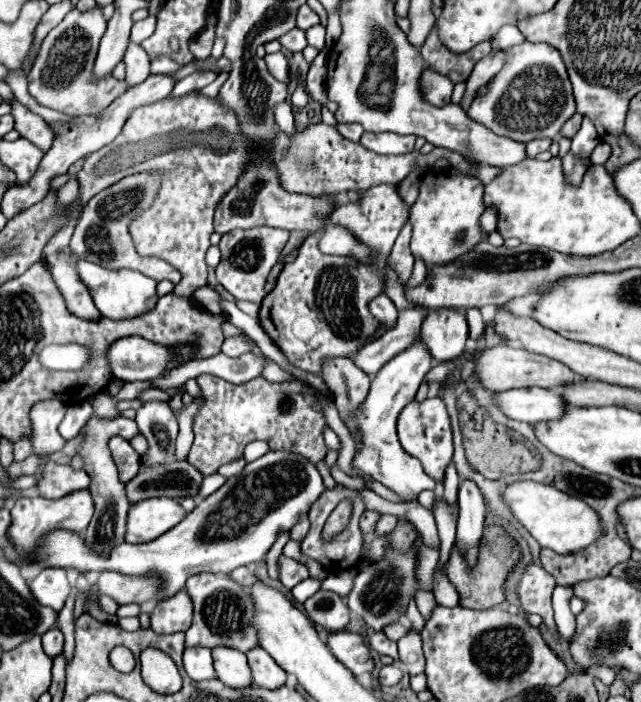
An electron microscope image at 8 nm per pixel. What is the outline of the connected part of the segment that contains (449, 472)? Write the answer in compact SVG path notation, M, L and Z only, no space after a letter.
M450 461L448 467L446 467L446 475L444 475L444 499L446 499L448 503L456 503L458 483L460 483L460 477L458 477L458 473L456 473L454 461Z

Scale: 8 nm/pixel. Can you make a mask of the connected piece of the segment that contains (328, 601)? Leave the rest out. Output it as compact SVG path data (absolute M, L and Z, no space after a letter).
M316 591L304 603L304 609L314 623L322 625L328 631L340 631L350 621L350 611L344 599L334 591Z

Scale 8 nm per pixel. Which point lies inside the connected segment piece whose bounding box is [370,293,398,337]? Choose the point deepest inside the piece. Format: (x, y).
(382, 308)

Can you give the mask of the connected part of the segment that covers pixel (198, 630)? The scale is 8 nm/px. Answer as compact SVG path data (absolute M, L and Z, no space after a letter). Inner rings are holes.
M200 573L188 579L186 591L194 601L194 621L186 631L186 647L230 647L242 653L260 647L256 627L252 625L254 603L246 587L236 583L232 577L228 579L228 575Z

